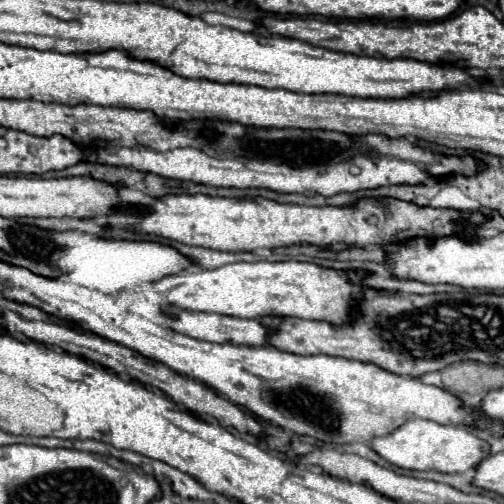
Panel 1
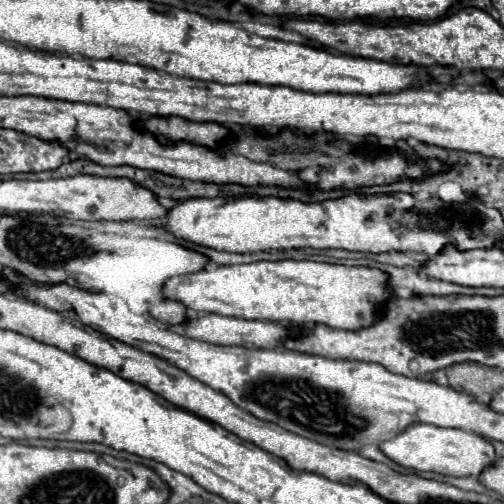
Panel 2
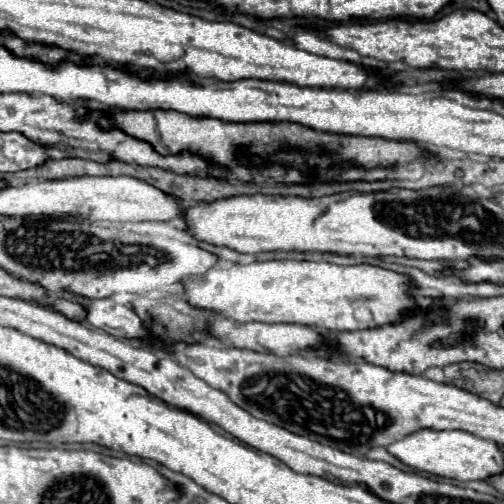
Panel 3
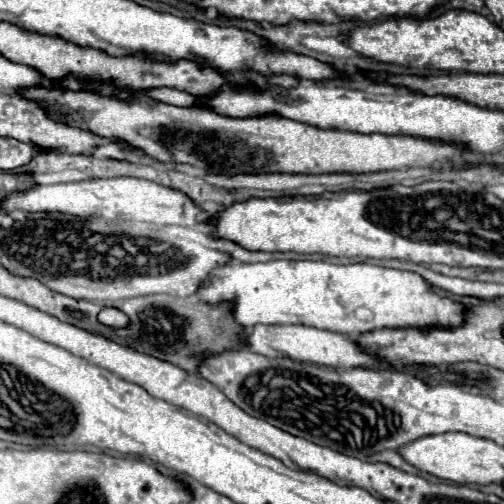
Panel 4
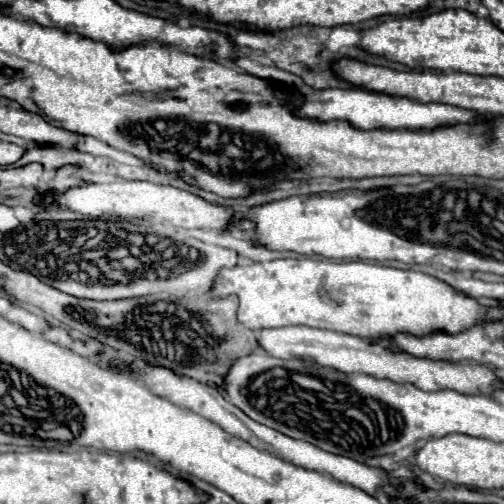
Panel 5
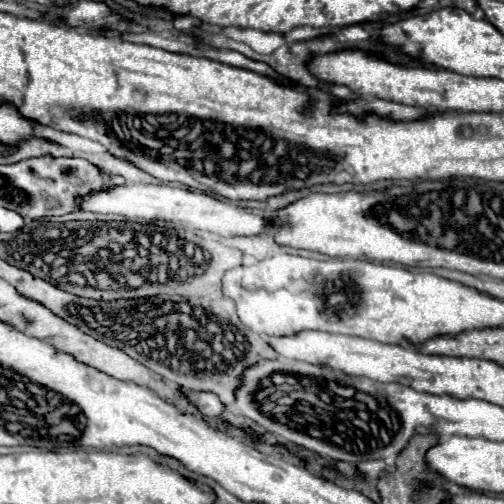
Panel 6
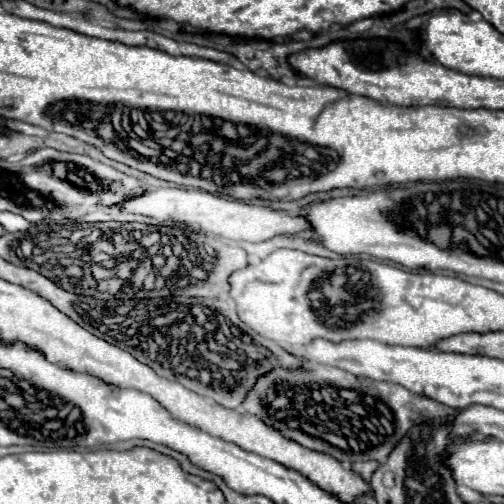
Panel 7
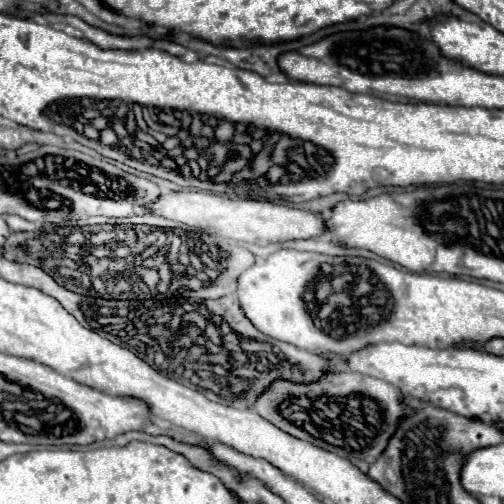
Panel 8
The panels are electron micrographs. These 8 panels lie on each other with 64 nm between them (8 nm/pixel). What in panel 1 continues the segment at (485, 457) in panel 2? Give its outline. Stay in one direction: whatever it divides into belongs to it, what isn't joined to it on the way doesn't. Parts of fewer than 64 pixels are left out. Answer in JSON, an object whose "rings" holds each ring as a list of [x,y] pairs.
{"rings":[[[406,420],[400,428],[396,428],[396,432],[372,440],[370,448],[392,466],[404,470],[438,470],[450,474],[472,470],[490,454],[490,446],[466,428],[444,426],[432,420]]]}

